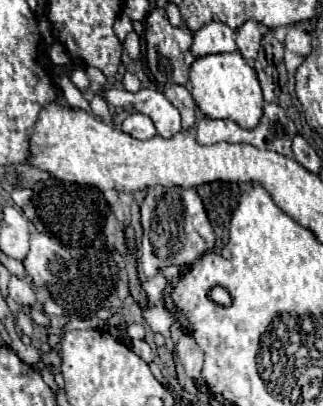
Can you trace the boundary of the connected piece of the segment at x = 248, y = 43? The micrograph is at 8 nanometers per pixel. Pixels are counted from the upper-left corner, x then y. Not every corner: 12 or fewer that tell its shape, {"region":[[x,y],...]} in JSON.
{"region":[[244,22],[236,44],[246,60],[254,60],[262,42],[260,24]]}

